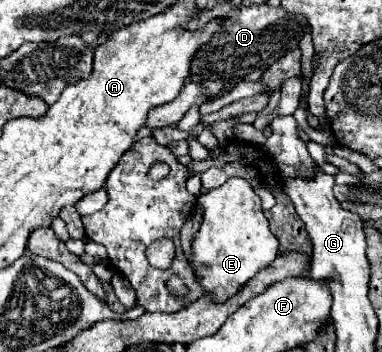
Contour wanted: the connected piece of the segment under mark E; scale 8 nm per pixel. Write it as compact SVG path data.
M237 176L229 178L223 186L207 190L205 194L201 194L197 198L197 202L203 210L203 224L193 238L193 256L191 256L193 270L195 270L195 276L201 278L199 282L205 288L205 292L213 294L215 300L227 300L247 280L251 280L259 270L263 270L265 266L269 266L277 258L279 242L269 230L269 222L267 222L265 212L261 208L261 198L255 194L253 186L243 178L237 178Z

